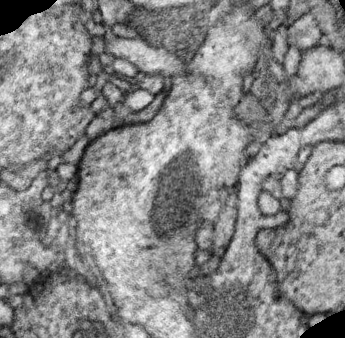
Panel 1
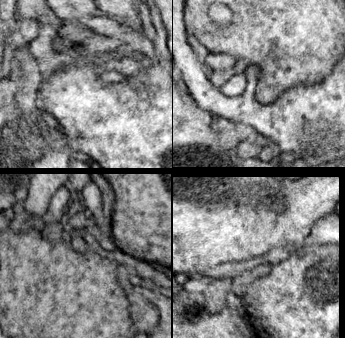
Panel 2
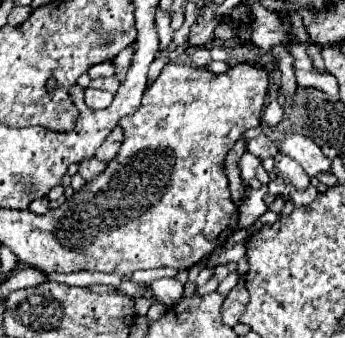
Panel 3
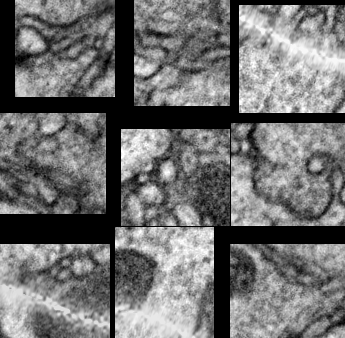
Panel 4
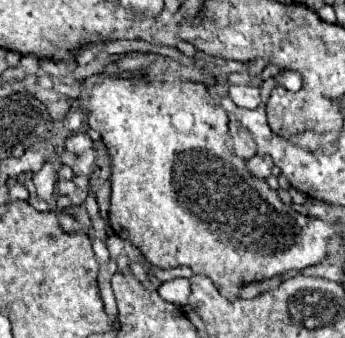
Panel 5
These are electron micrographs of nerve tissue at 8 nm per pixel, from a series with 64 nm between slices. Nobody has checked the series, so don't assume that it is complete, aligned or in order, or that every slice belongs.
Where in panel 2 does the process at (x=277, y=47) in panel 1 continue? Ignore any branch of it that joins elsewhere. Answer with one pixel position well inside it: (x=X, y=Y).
(x=73, y=32)

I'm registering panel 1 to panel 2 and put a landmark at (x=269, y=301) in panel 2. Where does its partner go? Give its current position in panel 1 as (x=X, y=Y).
(x=67, y=291)

